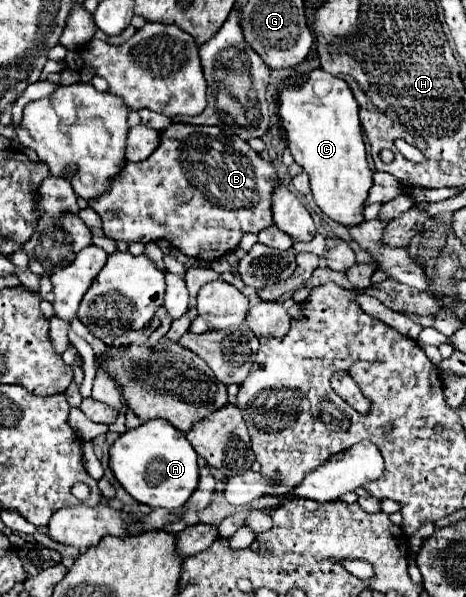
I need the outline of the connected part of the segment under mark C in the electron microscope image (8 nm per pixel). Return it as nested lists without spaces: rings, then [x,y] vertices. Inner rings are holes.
[[[314,69],[304,85],[280,91],[280,117],[288,135],[288,149],[294,161],[308,173],[316,205],[332,221],[354,227],[364,221],[364,203],[372,183],[372,171],[366,161],[358,103],[350,87],[322,69]]]

